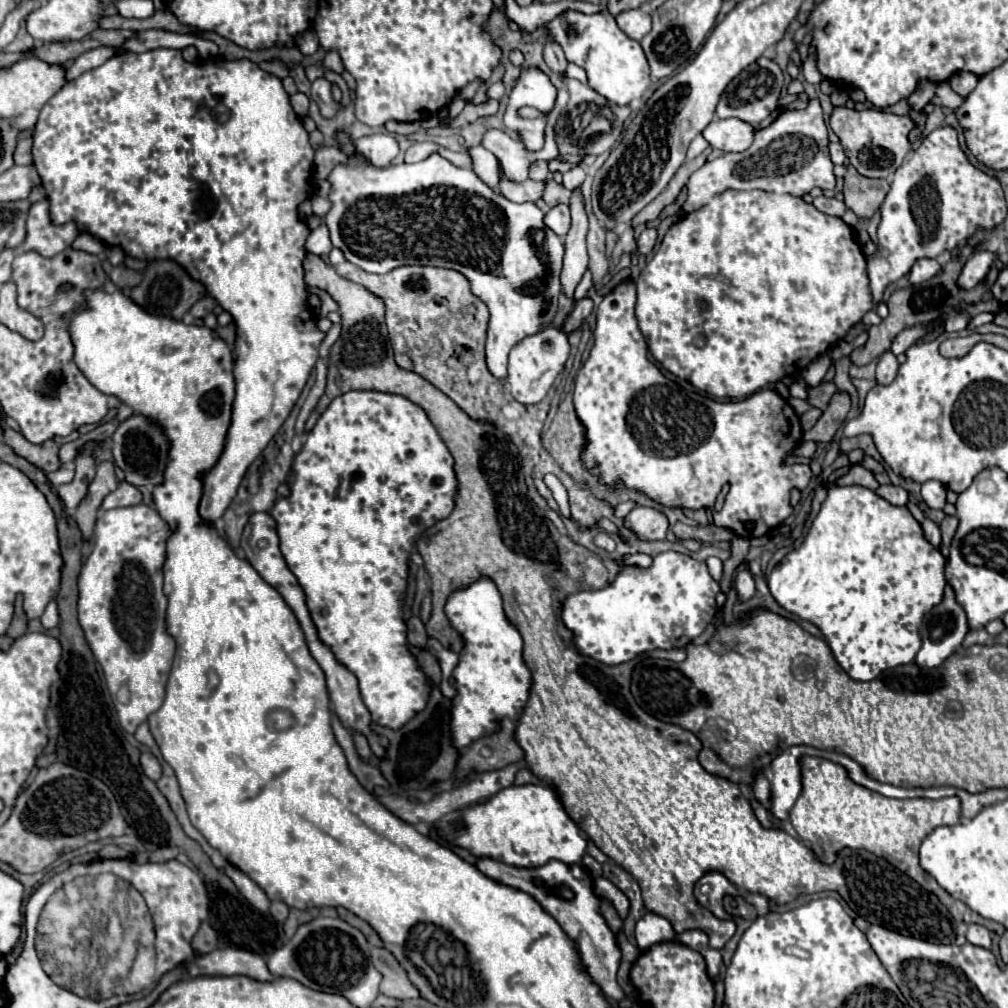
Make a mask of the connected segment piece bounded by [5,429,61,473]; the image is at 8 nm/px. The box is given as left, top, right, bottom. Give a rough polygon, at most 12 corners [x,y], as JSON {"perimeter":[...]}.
{"perimeter":[[5,429],[5,443],[45,473],[61,469],[59,445]]}

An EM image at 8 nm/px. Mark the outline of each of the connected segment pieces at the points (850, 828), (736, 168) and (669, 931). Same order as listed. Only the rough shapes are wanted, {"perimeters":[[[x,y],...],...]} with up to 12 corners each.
{"perimeters":[[[801,757],[789,819],[823,863],[867,849],[929,889],[955,919],[983,919],[919,865],[921,841],[961,805],[889,799],[841,765]],[[821,105],[697,169],[683,211],[727,189],[833,189]],[[647,913],[637,921],[639,949],[673,941],[675,931],[665,917]]]}

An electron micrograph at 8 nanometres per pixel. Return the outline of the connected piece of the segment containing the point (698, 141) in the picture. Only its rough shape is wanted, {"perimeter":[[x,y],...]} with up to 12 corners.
{"perimeter":[[697,135],[689,145],[687,157],[693,159],[703,153],[709,143]]}

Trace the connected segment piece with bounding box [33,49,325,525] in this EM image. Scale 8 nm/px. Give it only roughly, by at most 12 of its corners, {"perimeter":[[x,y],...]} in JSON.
{"perimeter":[[113,55],[41,109],[57,225],[233,315],[213,525],[325,333],[281,79]]}

